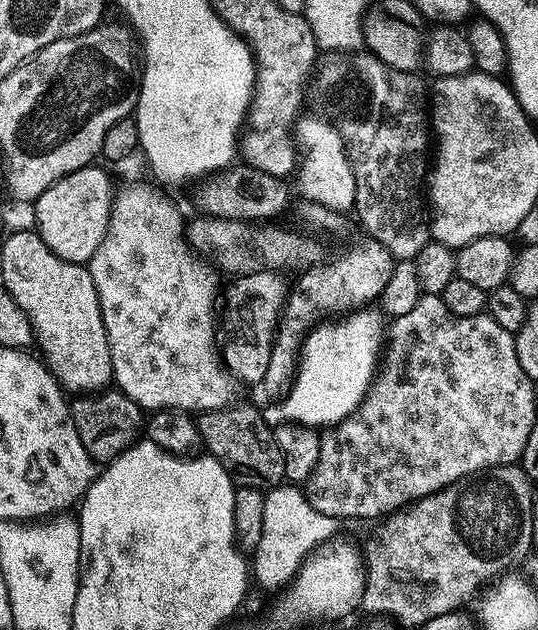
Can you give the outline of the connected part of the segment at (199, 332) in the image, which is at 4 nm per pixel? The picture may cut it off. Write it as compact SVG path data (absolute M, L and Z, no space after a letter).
M128 186L124 191L117 193L112 206L110 224L106 228L106 236L102 244L98 244L98 252L87 262L90 276L94 280L94 288L98 292L98 304L102 312L102 320L106 324L106 340L110 340L110 360L112 361L112 377L115 385L130 400L140 405L141 411L155 412L157 410L182 410L185 412L203 412L205 410L220 410L223 406L233 401L231 390L234 379L227 370L221 355L218 353L218 330L214 325L214 310L212 314L212 301L217 301L218 286L212 283L212 274L190 253L185 239L182 237L182 222L180 226L180 214L172 207L168 198L163 198L157 187L152 186Z

